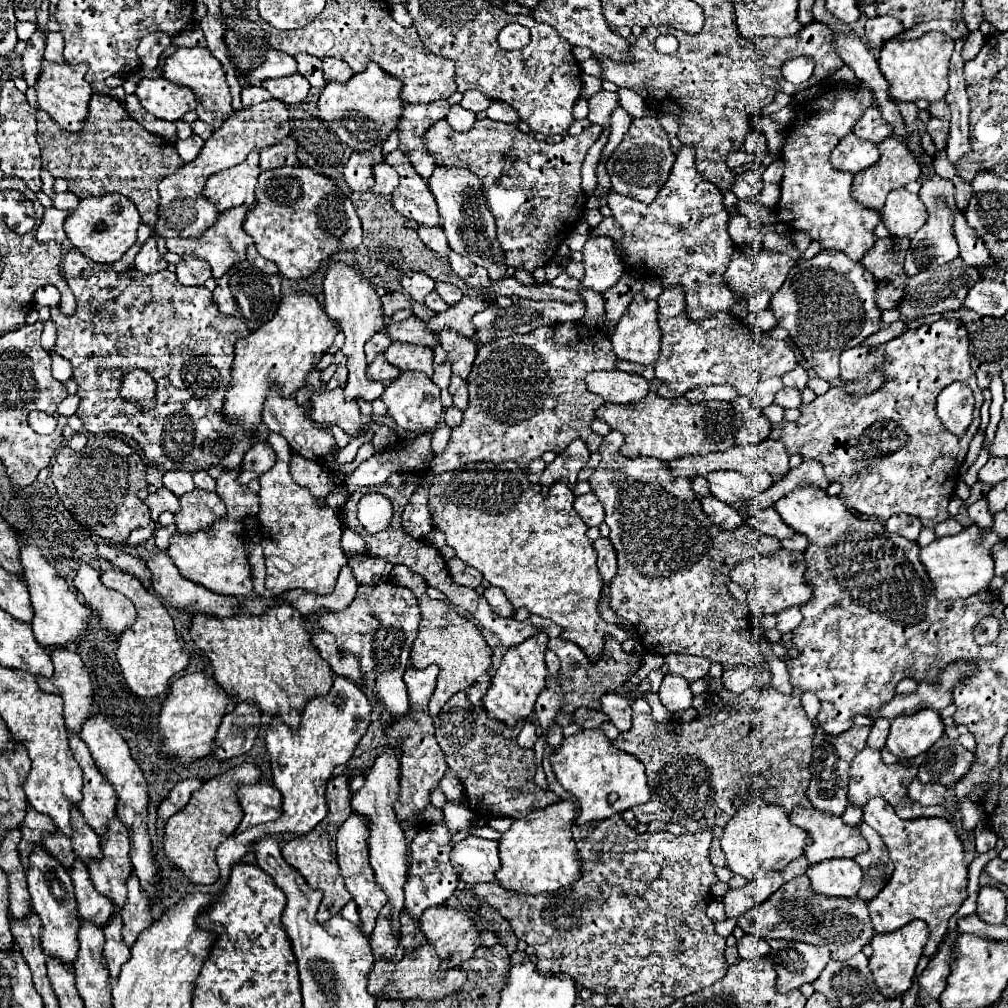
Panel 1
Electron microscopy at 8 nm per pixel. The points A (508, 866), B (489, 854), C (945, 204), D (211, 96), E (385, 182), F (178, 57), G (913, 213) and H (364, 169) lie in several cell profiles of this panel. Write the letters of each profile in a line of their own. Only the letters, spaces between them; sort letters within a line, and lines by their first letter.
A
B
C
D F
E
G
H

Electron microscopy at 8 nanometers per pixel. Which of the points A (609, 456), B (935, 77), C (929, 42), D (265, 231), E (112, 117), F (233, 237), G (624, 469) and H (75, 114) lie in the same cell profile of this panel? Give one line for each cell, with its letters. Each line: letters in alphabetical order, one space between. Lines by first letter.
A G
B C
D
E
F
H

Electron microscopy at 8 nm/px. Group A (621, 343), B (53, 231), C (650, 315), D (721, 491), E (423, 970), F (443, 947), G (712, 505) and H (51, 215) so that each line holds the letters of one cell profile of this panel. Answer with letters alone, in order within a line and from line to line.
A C
B H
D
E
F
G

